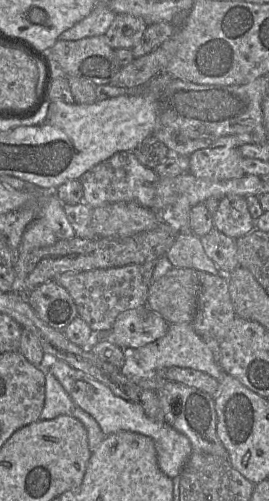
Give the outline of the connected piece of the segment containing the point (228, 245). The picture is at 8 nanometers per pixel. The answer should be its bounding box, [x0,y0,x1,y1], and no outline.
[201,229,238,272]

